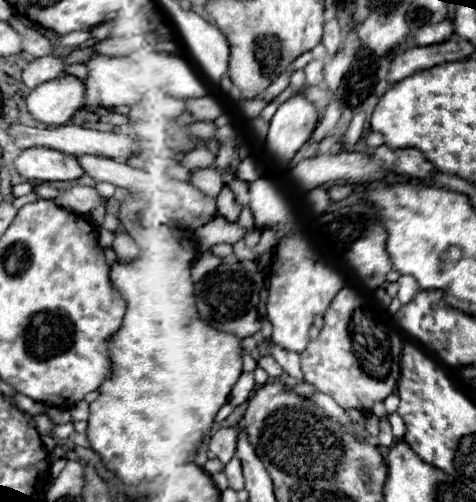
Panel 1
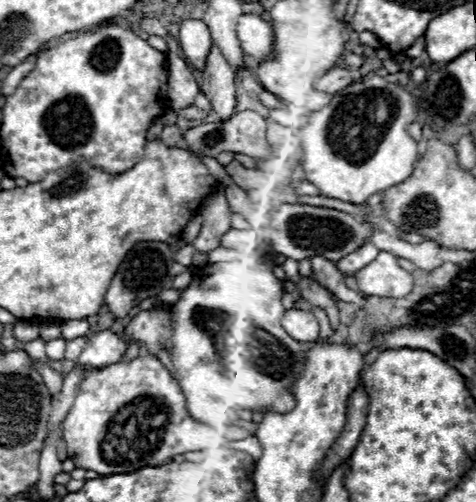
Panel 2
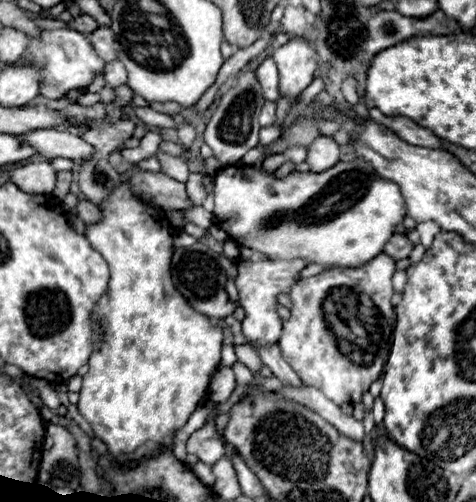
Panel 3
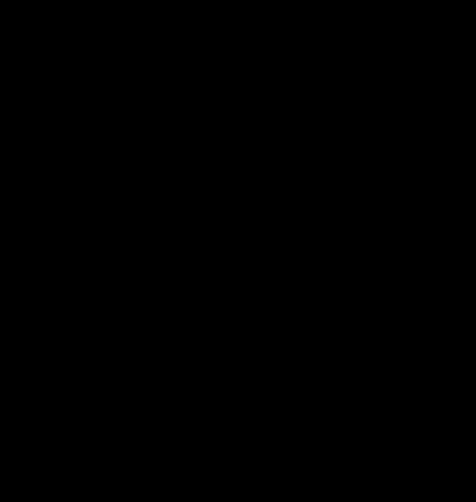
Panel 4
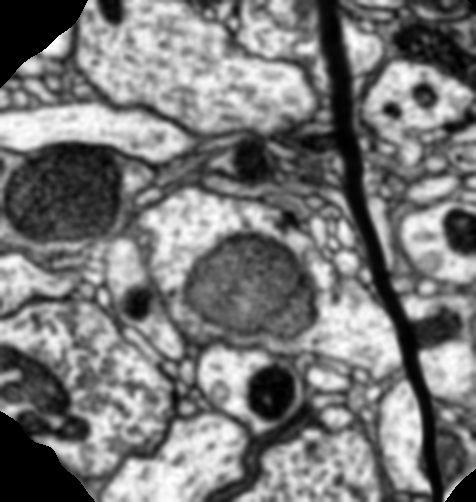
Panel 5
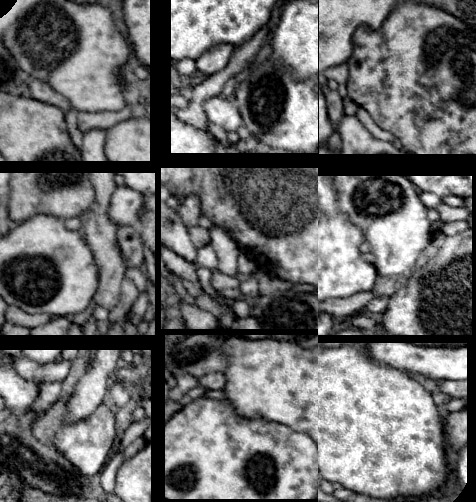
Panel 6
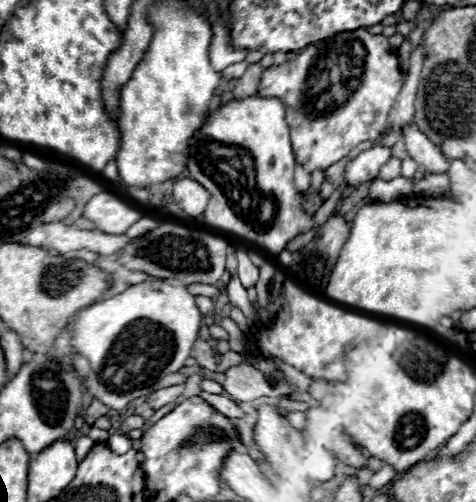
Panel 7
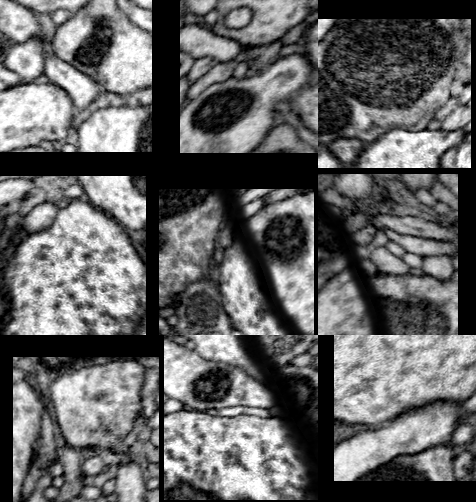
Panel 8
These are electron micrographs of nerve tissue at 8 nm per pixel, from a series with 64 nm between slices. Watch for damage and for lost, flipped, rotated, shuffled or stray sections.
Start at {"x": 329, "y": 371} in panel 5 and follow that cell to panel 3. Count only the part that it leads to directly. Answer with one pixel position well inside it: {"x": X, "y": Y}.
{"x": 324, "y": 153}

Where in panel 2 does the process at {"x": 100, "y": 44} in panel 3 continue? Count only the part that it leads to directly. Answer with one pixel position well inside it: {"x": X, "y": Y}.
{"x": 338, "y": 79}

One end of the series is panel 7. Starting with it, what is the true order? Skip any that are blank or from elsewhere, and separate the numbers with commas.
7, 2, 3, 1, 6, 8, 5

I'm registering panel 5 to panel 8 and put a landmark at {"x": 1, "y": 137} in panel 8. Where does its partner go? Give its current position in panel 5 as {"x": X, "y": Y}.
{"x": 335, "y": 337}

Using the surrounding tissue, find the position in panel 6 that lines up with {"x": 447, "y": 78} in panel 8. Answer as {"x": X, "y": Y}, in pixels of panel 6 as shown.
{"x": 436, "y": 253}

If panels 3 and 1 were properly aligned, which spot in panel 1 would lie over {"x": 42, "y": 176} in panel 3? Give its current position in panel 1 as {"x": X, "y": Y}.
{"x": 81, "y": 196}

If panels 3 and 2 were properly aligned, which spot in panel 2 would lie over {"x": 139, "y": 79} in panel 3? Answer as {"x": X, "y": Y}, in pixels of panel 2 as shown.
{"x": 315, "y": 121}

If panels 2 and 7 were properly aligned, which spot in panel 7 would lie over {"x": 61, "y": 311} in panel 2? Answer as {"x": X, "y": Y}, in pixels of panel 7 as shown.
{"x": 401, "y": 209}

